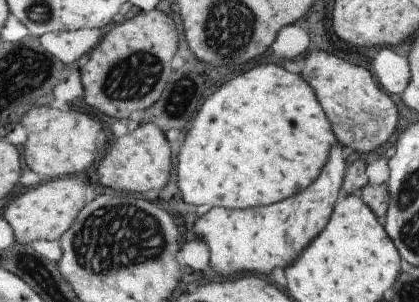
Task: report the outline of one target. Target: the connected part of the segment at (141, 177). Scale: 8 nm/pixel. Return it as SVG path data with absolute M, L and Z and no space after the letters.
M148 122L138 126L130 135L112 138L111 148L98 165L102 185L114 189L130 189L132 193L164 189L172 177L172 151L164 135L159 125Z

